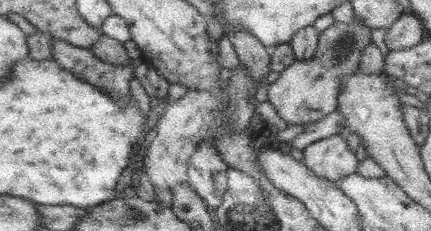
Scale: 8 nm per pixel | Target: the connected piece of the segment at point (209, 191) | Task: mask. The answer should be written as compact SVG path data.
M203 140L192 153L189 162L188 183L205 201L217 209L227 191L228 165L214 150L210 140Z

